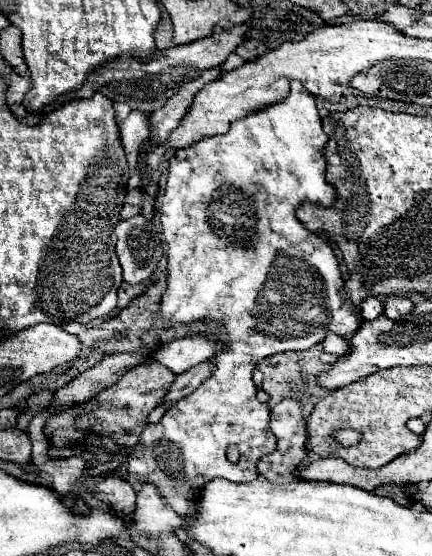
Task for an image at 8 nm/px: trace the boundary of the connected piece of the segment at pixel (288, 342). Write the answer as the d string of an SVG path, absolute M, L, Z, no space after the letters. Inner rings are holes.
M293 82L291 84L291 94L285 102L273 104L267 110L259 110L257 114L251 114L251 116L245 116L245 118L233 122L227 134L201 138L193 146L179 148L175 152L175 158L171 158L171 162L169 162L169 178L167 178L167 188L165 188L165 196L163 196L163 204L161 204L161 228L163 228L165 242L169 246L169 274L167 274L167 290L161 298L157 316L163 324L183 324L183 326L205 320L205 318L211 318L217 324L221 324L225 328L225 334L227 334L227 344L223 344L223 348L217 350L209 358L209 362L213 362L213 374L195 392L191 392L187 398L183 398L181 402L175 402L163 414L163 418L157 424L147 424L145 430L141 432L139 444L129 454L129 476L127 476L127 480L131 482L131 486L135 490L141 490L141 482L157 484L161 496L167 498L167 502L171 504L171 508L177 514L195 514L193 498L197 496L197 490L213 478L225 478L225 480L235 480L235 482L255 480L259 458L277 450L277 438L271 434L271 428L269 428L269 406L261 404L256 398L258 389L252 380L255 364L259 360L267 358L267 356L277 354L277 352L309 350L309 346L315 346L315 344L323 342L327 332L335 332L343 338L351 338L359 328L361 316L355 310L355 306L349 304L349 298L345 296L343 278L341 278L341 272L339 272L339 262L333 254L333 248L331 248L329 240L325 240L325 234L321 234L321 232L317 232L317 234L309 232L303 226L303 222L295 216L295 210L305 202L311 202L315 206L333 206L337 202L337 190L325 180L325 166L327 166L327 160L325 160L325 154L323 154L325 144L327 144L327 134L323 132L322 120L319 118L317 106L315 106L315 98L299 82ZM229 446L239 448L241 456L239 456L239 462L235 462L235 464L231 464L227 460L227 448Z

